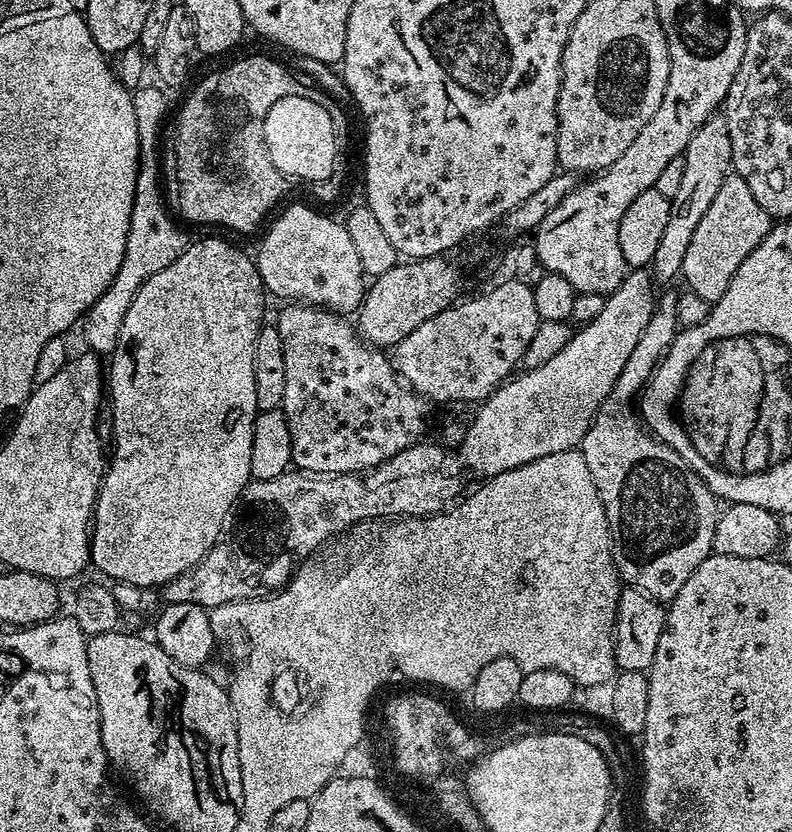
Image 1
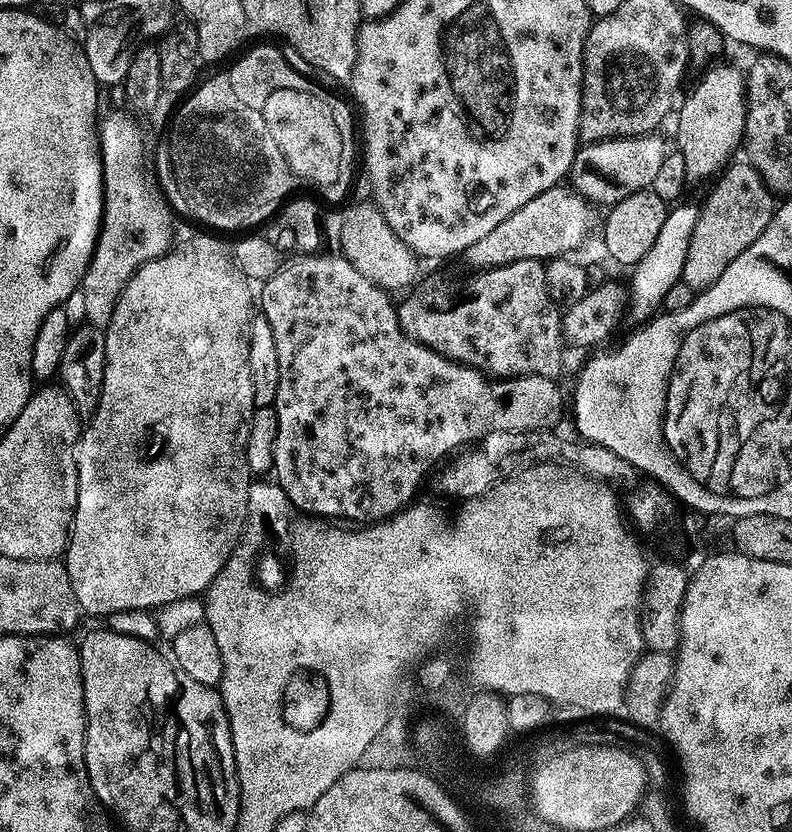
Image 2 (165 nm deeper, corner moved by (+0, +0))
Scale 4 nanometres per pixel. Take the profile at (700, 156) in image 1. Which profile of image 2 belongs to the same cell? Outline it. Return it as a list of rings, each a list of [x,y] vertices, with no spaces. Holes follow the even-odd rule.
[[[716,64],[701,74],[700,81],[686,96],[687,92],[679,101],[678,111],[674,116],[675,147],[686,161],[689,181],[696,182],[702,176],[710,175],[716,167],[719,169],[729,159],[728,154],[741,147],[748,117],[748,85],[745,73],[741,69],[739,72],[732,64]]]

